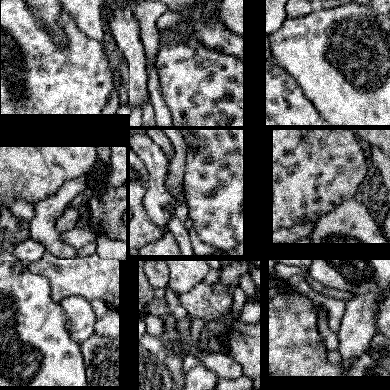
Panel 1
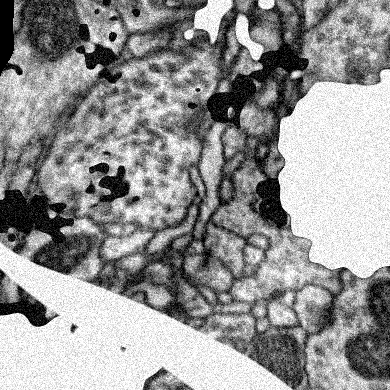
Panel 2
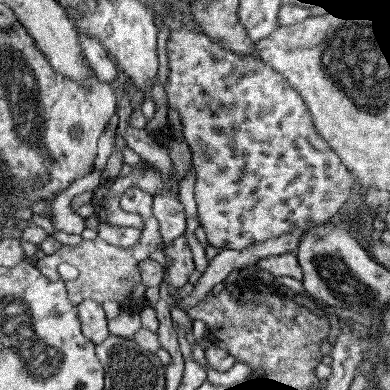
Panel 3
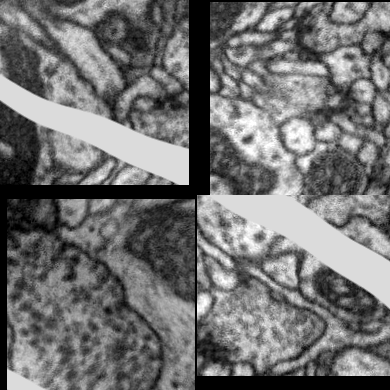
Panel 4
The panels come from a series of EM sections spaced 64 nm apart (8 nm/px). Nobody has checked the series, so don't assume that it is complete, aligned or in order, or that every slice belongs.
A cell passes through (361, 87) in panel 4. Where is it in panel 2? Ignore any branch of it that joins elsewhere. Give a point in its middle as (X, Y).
(252, 256)

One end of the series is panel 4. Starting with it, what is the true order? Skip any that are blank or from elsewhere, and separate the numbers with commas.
4, 3, 1, 2

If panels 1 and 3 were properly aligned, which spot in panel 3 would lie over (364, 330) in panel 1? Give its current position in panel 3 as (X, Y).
(357, 347)

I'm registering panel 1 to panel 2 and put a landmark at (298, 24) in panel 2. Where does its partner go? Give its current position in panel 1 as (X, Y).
(106, 28)

